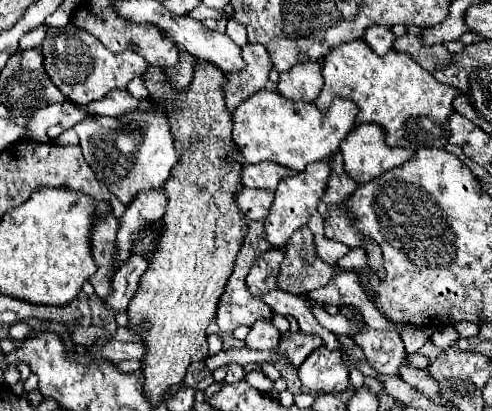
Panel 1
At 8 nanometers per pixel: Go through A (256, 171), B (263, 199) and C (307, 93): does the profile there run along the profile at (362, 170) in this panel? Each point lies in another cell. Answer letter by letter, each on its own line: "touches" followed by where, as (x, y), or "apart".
A: apart
B: apart
C: apart

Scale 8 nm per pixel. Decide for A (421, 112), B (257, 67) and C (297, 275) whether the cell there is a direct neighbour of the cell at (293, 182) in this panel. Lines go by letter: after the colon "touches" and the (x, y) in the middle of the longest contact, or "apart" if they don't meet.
A: apart
B: apart
C: touches (292, 234)

